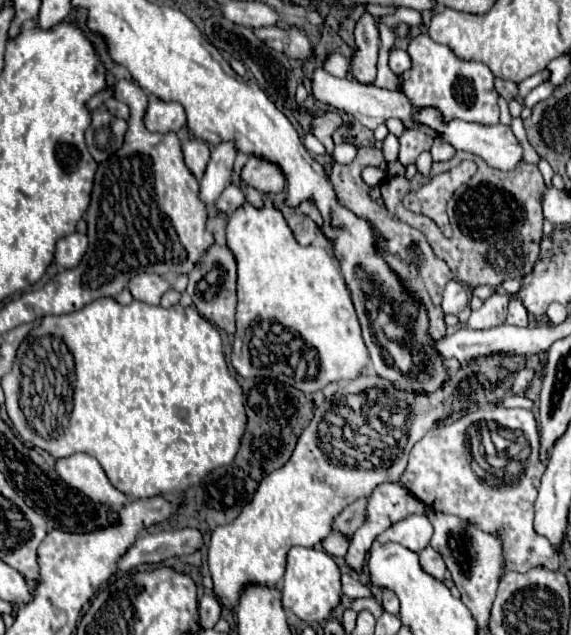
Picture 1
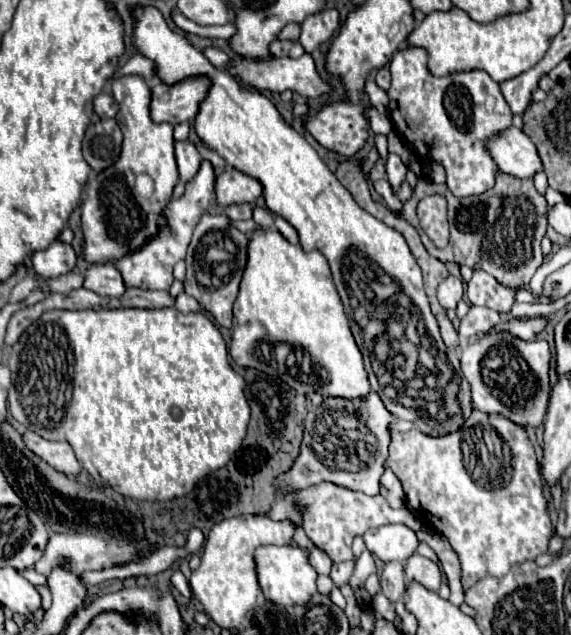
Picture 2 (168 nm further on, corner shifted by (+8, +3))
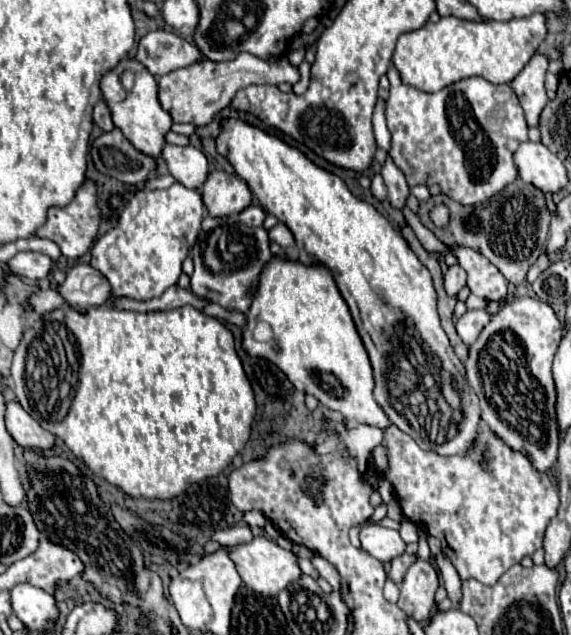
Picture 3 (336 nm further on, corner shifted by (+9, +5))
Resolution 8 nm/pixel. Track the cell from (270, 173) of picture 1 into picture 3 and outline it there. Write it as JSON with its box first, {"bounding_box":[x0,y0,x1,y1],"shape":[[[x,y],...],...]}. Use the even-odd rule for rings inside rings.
{"bounding_box":[202,170,252,216],"shape":[[[214,170],[202,186],[202,200],[210,216],[230,216],[252,202],[252,192],[242,178]]]}

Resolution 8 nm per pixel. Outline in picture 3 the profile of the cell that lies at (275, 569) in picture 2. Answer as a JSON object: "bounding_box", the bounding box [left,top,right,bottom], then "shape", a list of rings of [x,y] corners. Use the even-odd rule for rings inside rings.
{"bounding_box":[204,536,302,596],"shape":[[[258,536],[258,538],[254,538],[254,540],[248,542],[248,544],[236,544],[236,546],[222,546],[222,544],[214,542],[214,540],[210,540],[204,548],[206,548],[208,554],[218,552],[220,548],[224,548],[224,550],[230,554],[232,562],[236,564],[236,570],[238,570],[242,582],[244,582],[246,586],[250,586],[250,590],[254,590],[254,592],[258,592],[258,594],[276,596],[282,588],[286,588],[290,582],[298,580],[300,574],[302,574],[302,570],[300,570],[298,564],[296,564],[296,556],[294,556],[290,550],[280,548],[274,540],[268,540],[268,538],[264,538],[264,536]]]}

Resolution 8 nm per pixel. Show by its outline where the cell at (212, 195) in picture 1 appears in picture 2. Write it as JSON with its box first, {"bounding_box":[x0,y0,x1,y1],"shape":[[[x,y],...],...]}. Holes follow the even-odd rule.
{"bounding_box":[115,160,215,290],"shape":[[[209,160],[201,162],[199,172],[191,182],[187,182],[185,196],[179,200],[173,200],[165,208],[165,216],[169,218],[169,228],[159,230],[157,238],[151,240],[143,250],[119,260],[115,266],[121,270],[127,286],[137,286],[137,288],[147,288],[147,290],[167,290],[173,282],[173,266],[185,258],[185,250],[191,240],[191,232],[195,224],[199,222],[201,214],[211,206],[215,198],[215,172],[213,164]]]}

